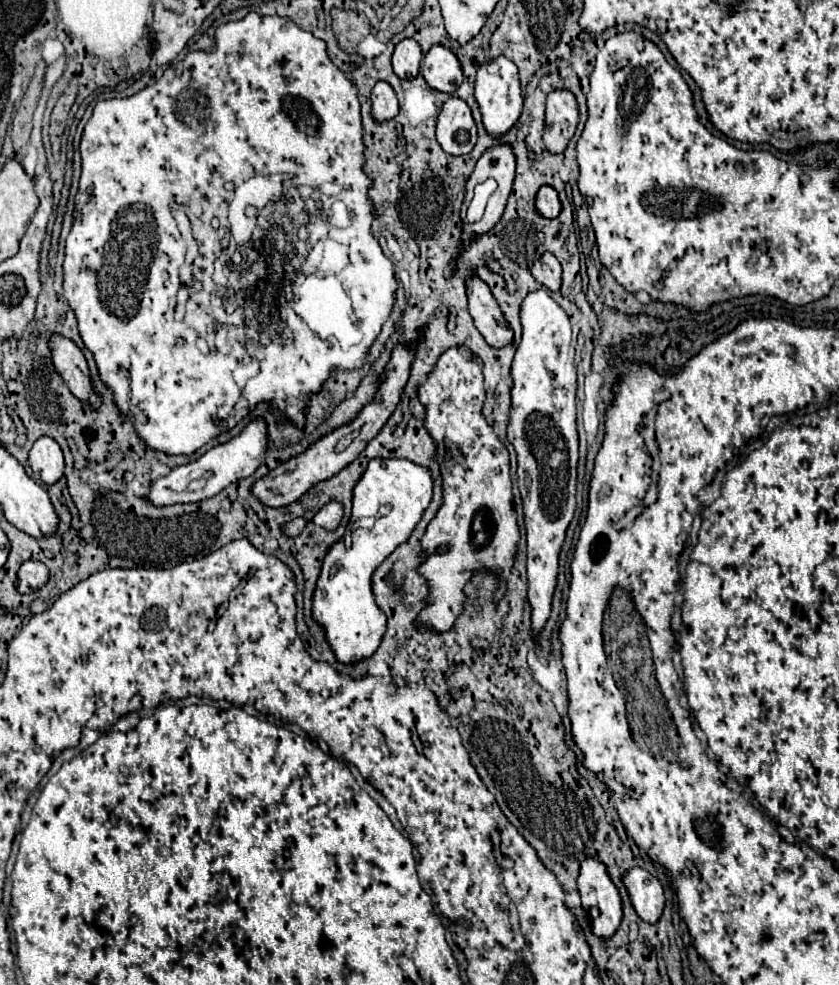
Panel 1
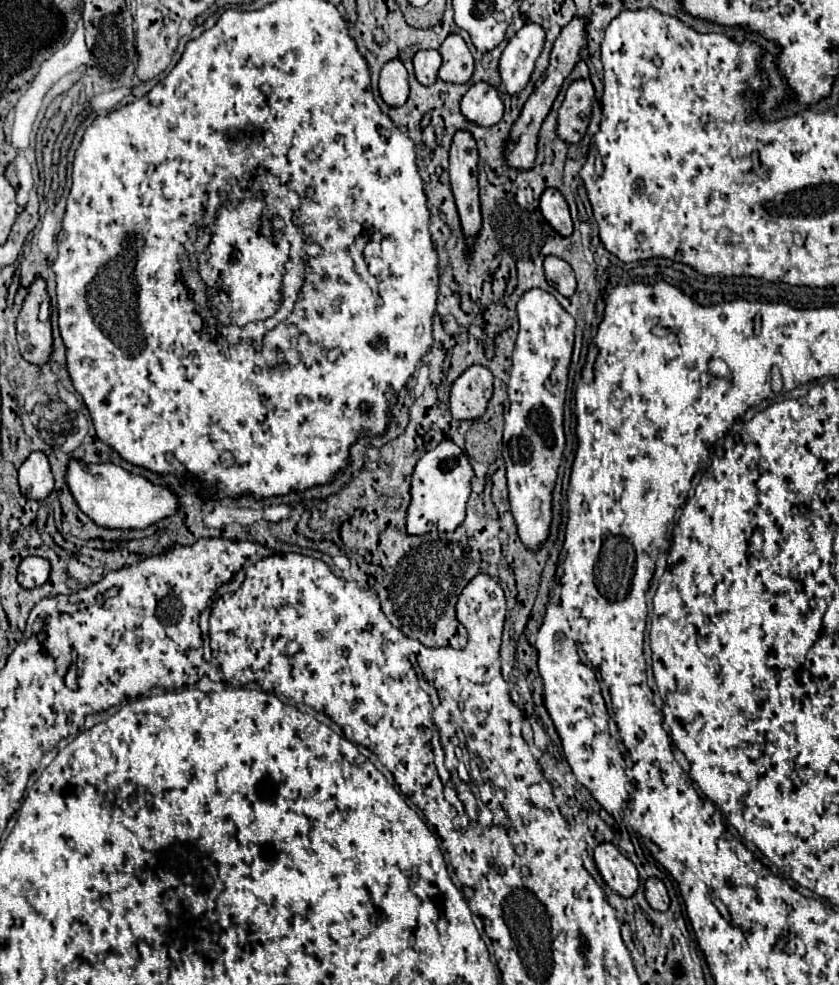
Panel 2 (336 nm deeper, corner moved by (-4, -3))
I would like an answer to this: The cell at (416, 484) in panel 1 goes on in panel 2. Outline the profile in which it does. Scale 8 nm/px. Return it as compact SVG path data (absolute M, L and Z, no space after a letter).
M446 440L438 444L434 450L424 454L412 474L412 502L408 506L408 534L428 534L432 530L438 532L454 532L462 520L466 518L466 502L470 498L470 482L474 478L474 470L470 466L468 456L454 442Z

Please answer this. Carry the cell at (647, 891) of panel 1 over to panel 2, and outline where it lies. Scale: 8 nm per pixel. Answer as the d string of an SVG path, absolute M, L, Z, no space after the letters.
M658 878L646 880L646 900L648 900L648 904L650 904L654 910L660 910L660 912L668 910L670 898L668 898L666 886L664 886Z

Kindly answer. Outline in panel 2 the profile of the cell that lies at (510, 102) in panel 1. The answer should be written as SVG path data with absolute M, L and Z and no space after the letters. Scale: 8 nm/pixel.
M524 24L504 48L500 58L500 76L502 86L510 94L524 90L528 84L534 64L544 48L544 38L546 32L540 24Z

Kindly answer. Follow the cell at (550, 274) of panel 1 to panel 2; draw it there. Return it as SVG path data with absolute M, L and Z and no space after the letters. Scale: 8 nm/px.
M548 256L544 260L544 272L546 280L552 288L556 288L562 296L572 296L576 292L576 278L572 266L556 256Z

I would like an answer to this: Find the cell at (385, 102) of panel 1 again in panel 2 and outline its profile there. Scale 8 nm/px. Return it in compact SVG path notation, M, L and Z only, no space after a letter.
M398 58L382 66L380 96L388 106L402 106L408 98L408 72Z

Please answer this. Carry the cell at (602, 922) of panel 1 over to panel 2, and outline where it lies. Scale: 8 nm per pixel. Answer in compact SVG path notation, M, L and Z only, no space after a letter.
M602 842L594 850L594 862L600 870L600 876L614 892L618 892L624 898L628 898L636 892L638 870L632 864L632 860L628 860L614 844Z

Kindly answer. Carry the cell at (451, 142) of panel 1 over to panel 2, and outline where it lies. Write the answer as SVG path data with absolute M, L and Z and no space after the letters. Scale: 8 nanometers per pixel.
M474 84L460 102L462 114L478 126L494 126L504 114L504 104L498 90L492 84Z

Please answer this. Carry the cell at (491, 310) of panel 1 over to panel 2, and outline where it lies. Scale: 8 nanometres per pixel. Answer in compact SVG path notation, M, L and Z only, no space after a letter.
M458 130L450 148L450 184L460 212L466 240L472 242L480 230L480 200L478 200L478 146L470 132Z

